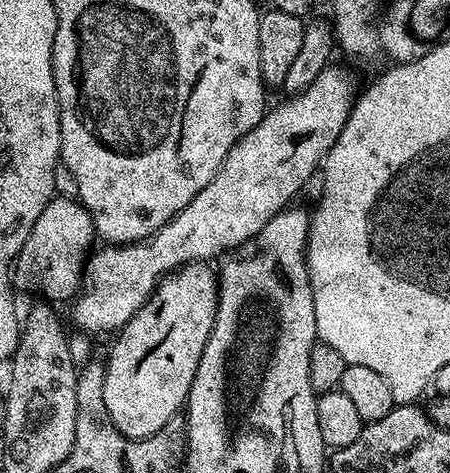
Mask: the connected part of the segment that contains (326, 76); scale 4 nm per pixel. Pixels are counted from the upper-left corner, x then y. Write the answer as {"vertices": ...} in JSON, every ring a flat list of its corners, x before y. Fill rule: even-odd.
{"vertices":[[337,64,326,67,308,88,304,88,299,94,289,95,279,106,271,105,266,115,240,139,232,148,216,176,168,224,164,224,145,242,128,242,124,246,103,245,103,250,95,249,89,255,84,267,84,277,80,287,80,293,73,299,74,322,79,331,91,336,97,334,110,334,122,329,140,312,140,308,149,300,163,278,169,278,176,270,190,265,191,262,209,263,209,258,221,259,229,255,231,250,244,244,272,216,287,209,290,202,306,186,310,177,315,177,316,171,321,167,326,153,334,146,335,140,340,136,344,124,348,120,350,110,354,106,356,89,354,82,341,70]]}

